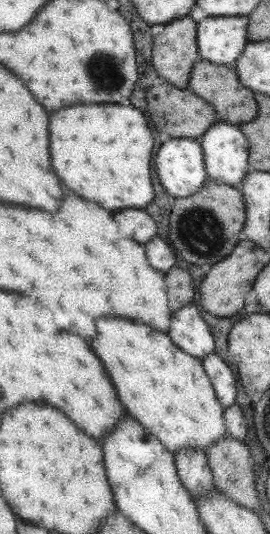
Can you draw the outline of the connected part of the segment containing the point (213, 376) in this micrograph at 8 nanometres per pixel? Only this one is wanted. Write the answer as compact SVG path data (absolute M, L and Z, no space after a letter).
M206 354L201 360L204 373L207 375L209 383L213 387L218 403L225 408L232 405L235 400L235 377L231 369L227 367L221 358L215 354Z

